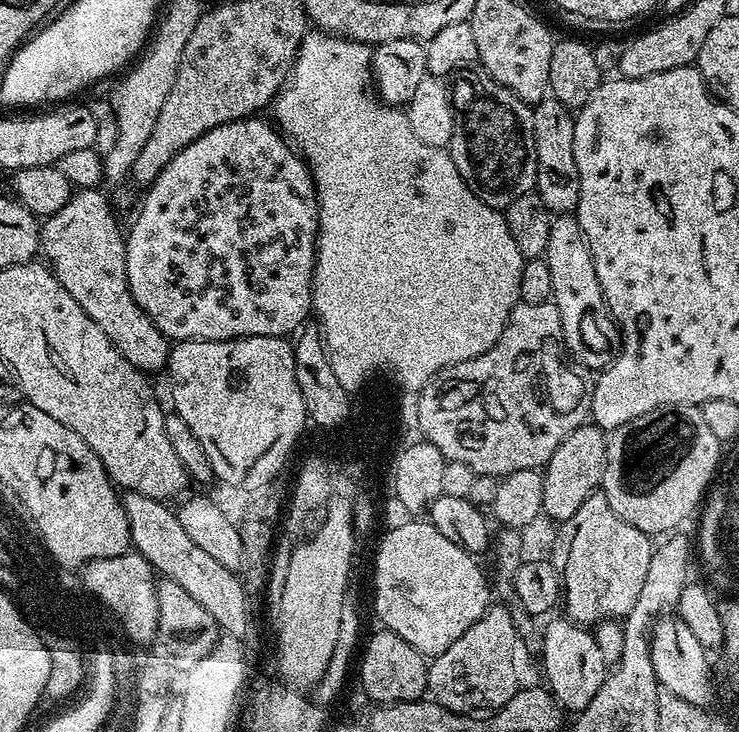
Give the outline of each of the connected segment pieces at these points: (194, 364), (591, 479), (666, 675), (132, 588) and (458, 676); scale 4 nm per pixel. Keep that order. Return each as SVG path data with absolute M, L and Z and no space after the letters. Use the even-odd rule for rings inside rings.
M239 336L233 340L181 340L171 345L168 353L166 376L172 379L172 404L175 415L190 426L190 430L202 442L202 450L206 450L206 458L210 458L212 475L217 481L229 484L232 488L252 488L259 490L281 475L280 471L288 464L300 435L304 432L304 424L309 423L308 411L302 402L302 390L298 390L298 374L294 362L294 347L282 336Z
M591 422L581 424L564 439L562 446L554 450L554 454L542 469L544 478L542 512L545 517L548 515L550 519L556 520L555 522L568 520L570 514L575 514L578 506L582 506L582 502L586 502L586 498L590 498L590 494L601 487L607 449L605 429L597 428Z
M665 614L659 617L652 642L652 661L657 682L663 691L678 694L678 698L707 709L712 700L714 676L710 671L709 661L704 661L704 646L701 640L694 638L690 626L686 626L679 615Z
M135 550L121 556L95 561L83 569L84 584L120 619L124 632L132 640L147 645L155 637L158 622L157 573L148 559Z
M489 605L478 622L429 661L429 695L452 712L470 714L500 709L520 688L514 669L517 642L518 630L513 616L502 606Z

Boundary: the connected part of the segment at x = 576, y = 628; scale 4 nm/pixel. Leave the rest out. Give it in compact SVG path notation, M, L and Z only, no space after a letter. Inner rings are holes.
M567 618L560 620L549 619L548 629L544 632L544 664L542 663L542 676L546 681L546 687L552 693L561 709L572 711L572 714L579 714L584 711L590 702L594 702L594 694L602 686L606 675L606 665L602 658L602 650L598 650L598 642L595 635L587 627L574 624Z

